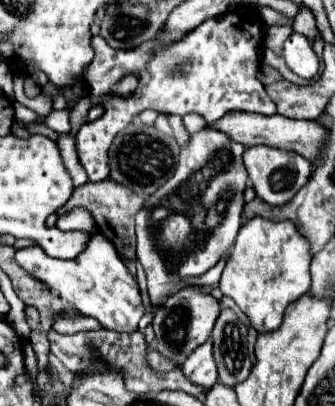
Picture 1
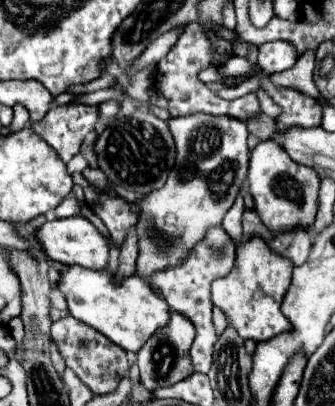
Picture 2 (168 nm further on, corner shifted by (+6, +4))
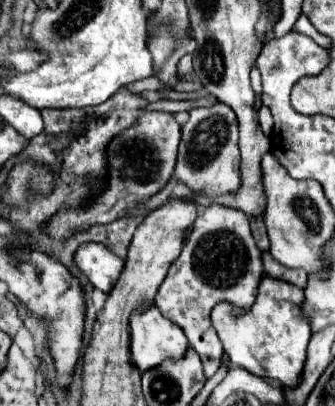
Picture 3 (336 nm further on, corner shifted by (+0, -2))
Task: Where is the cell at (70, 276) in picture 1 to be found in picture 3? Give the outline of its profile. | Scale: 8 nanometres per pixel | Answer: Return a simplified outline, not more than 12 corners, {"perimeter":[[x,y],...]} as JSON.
{"perimeter":[[155,306],[131,316],[141,372],[187,350],[185,332]]}

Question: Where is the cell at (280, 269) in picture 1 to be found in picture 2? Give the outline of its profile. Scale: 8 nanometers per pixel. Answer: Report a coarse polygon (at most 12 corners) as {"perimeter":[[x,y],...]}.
{"perimeter":[[261,236],[237,244],[211,300],[247,340],[291,330],[279,306],[289,258]]}

